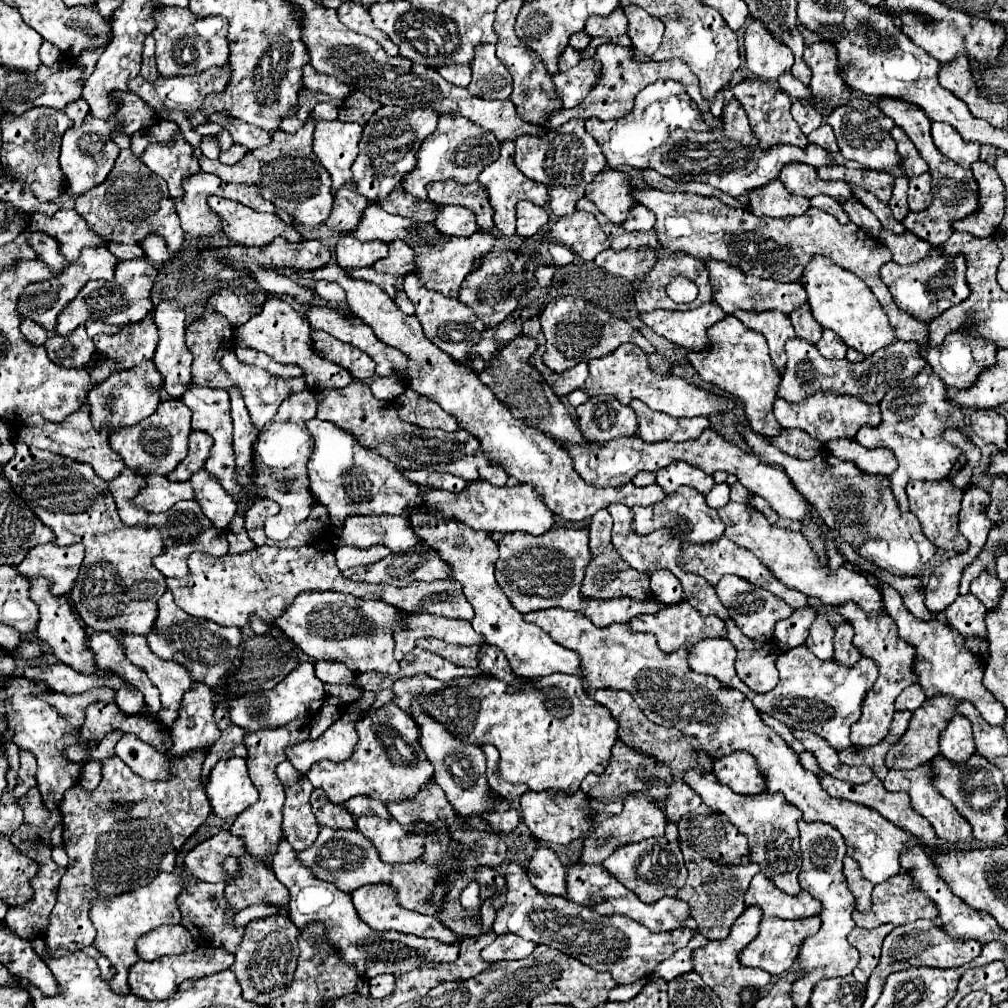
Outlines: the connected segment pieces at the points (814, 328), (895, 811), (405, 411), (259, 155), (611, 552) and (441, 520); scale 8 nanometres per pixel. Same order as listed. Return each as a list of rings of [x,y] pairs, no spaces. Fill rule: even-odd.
[[[802,304],[800,308],[796,308],[790,314],[790,318],[792,318],[792,324],[794,324],[794,330],[796,330],[798,338],[804,338],[804,340],[808,340],[812,344],[816,344],[820,340],[824,328],[814,320],[808,304]]]
[[[800,752],[800,754],[798,754],[798,760],[800,760],[800,764],[802,764],[806,770],[810,770],[810,772],[814,772],[814,774],[818,776],[822,788],[824,788],[828,794],[832,794],[834,798],[842,798],[842,800],[850,800],[850,802],[868,806],[868,808],[880,812],[884,818],[892,820],[894,824],[900,824],[900,828],[904,828],[906,832],[912,832],[912,834],[920,836],[920,842],[922,842],[922,844],[928,844],[930,848],[940,848],[938,838],[936,838],[936,834],[934,834],[934,828],[928,824],[928,820],[926,820],[924,816],[920,816],[918,812],[912,810],[912,806],[910,806],[910,796],[908,796],[906,792],[888,792],[888,790],[884,788],[884,784],[882,784],[880,780],[876,780],[876,778],[872,778],[870,782],[864,782],[864,784],[850,784],[850,782],[844,782],[844,780],[836,780],[836,778],[832,778],[832,776],[828,776],[826,772],[820,770],[820,766],[818,766],[816,758],[812,756],[812,752]]]
[[[406,388],[406,392],[394,400],[394,406],[402,420],[420,428],[440,428],[446,432],[456,432],[460,428],[458,422],[448,416],[448,412],[444,412],[438,404],[424,400],[424,396],[416,396],[416,392],[410,388]]]
[[[314,108],[310,118],[306,120],[304,128],[300,128],[294,134],[286,134],[276,130],[272,136],[272,144],[248,152],[238,164],[226,166],[220,160],[208,160],[208,172],[220,176],[228,182],[242,182],[242,184],[256,184],[266,200],[276,204],[276,208],[288,210],[296,222],[304,226],[316,226],[322,224],[330,216],[332,208],[332,180],[328,170],[318,162],[316,154],[312,152],[312,132],[316,122],[320,120],[332,120],[322,114],[322,108]]]
[[[600,510],[592,516],[590,524],[590,552],[592,552],[592,560],[584,570],[584,582],[580,588],[580,594],[592,600],[612,600],[612,598],[636,598],[636,600],[644,600],[648,596],[652,596],[650,590],[650,578],[644,576],[642,572],[636,572],[634,568],[630,568],[620,554],[614,550],[612,542],[610,542],[610,532],[612,532],[612,516],[606,510]]]
[[[416,506],[410,512],[410,524],[418,538],[426,542],[438,556],[450,566],[450,578],[462,584],[468,602],[474,606],[474,630],[484,636],[486,644],[498,646],[512,664],[512,670],[518,676],[526,678],[540,678],[550,676],[554,672],[582,676],[580,670],[580,656],[572,650],[562,648],[560,644],[552,642],[552,638],[540,630],[536,624],[524,620],[520,612],[516,612],[510,600],[500,592],[500,586],[494,580],[494,566],[498,560],[498,544],[492,540],[490,532],[476,532],[466,524],[460,524],[456,518],[444,516],[428,516],[424,514],[422,506]]]

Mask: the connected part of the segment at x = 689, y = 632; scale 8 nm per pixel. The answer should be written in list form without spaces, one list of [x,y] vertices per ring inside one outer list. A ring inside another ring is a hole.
[[[680,602],[674,606],[666,606],[658,614],[644,614],[630,620],[628,626],[636,632],[652,632],[658,638],[658,644],[664,652],[674,652],[676,648],[684,648],[684,644],[696,644],[704,638],[722,638],[724,636],[724,622],[716,616],[700,616],[688,602]]]

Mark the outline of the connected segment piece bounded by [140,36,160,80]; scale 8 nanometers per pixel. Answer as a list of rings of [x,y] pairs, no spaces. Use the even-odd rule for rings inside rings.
[[[148,36],[142,54],[144,54],[144,56],[142,56],[142,72],[140,72],[140,76],[144,76],[146,80],[156,80],[160,74],[158,74],[158,70],[156,70],[156,60],[154,60],[154,40],[152,40],[152,36]]]

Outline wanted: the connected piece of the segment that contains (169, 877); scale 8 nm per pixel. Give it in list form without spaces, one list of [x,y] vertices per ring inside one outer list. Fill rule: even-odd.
[[[158,874],[150,884],[136,888],[134,892],[126,892],[120,894],[116,898],[110,900],[94,900],[92,908],[90,908],[90,920],[94,922],[98,936],[94,940],[94,946],[116,966],[118,974],[108,982],[110,988],[118,994],[128,994],[128,970],[130,966],[138,960],[136,954],[136,940],[140,936],[144,936],[146,932],[168,924],[168,920],[178,920],[180,924],[180,908],[176,898],[180,896],[180,892],[186,888],[186,880],[182,876],[174,876],[174,874]]]

